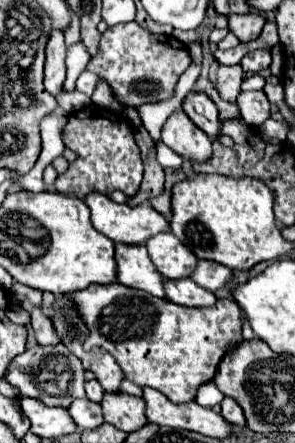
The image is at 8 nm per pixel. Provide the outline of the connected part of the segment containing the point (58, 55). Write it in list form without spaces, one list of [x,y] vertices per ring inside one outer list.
[[[53,30],[49,34],[49,42],[45,46],[45,90],[49,90],[53,96],[63,88],[65,82],[65,40],[63,34]]]

